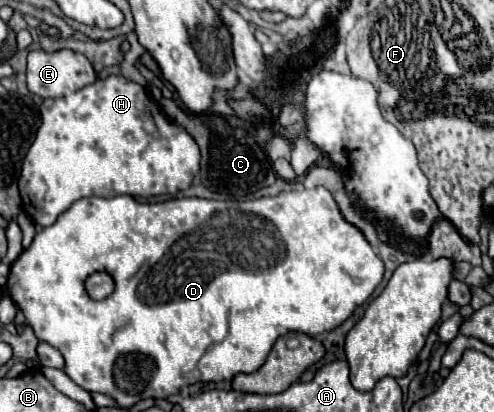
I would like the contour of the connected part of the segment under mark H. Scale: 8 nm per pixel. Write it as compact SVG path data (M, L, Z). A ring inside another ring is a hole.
M122 75L98 79L96 83L68 97L44 99L40 113L42 125L24 157L18 189L22 209L34 223L40 223L42 227L52 225L62 211L82 197L174 195L188 189L200 171L200 149L192 135L188 135L188 131L184 131L180 125L170 123L150 101L142 85L128 81Z

